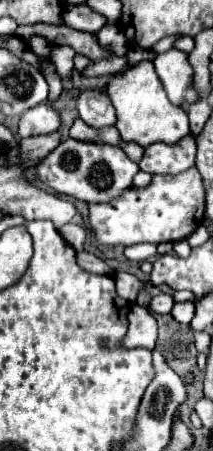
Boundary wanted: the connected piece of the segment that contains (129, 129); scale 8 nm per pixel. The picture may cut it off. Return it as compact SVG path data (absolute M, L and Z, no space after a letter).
M150 61L138 63L136 67L128 69L124 75L114 75L108 87L108 97L116 107L116 115L118 115L116 127L124 141L136 141L142 147L148 147L156 141L174 145L182 137L190 135L190 123L186 111L170 103L164 85L158 79L154 65Z

